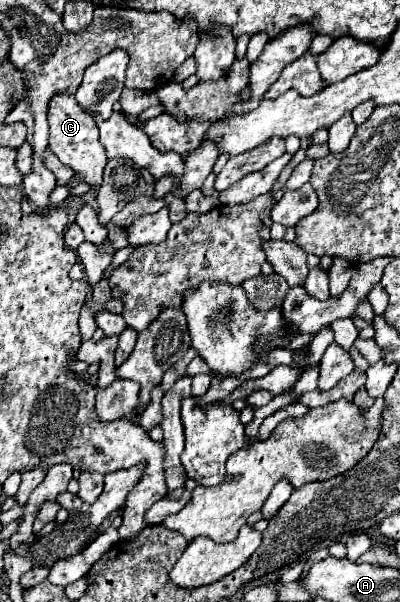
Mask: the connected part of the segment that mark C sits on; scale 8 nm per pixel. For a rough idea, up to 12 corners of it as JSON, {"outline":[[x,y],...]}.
{"outline":[[74,95],[48,105],[50,149],[100,187],[104,147]]}

